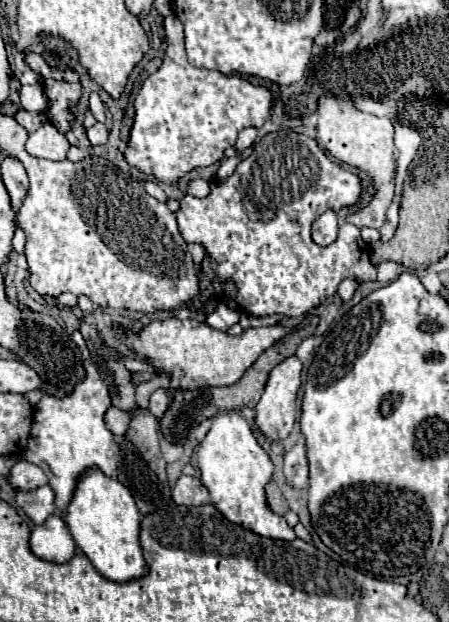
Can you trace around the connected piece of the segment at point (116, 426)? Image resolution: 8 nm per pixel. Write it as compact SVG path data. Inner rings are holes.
M110 407L106 411L106 425L114 435L124 435L126 433L126 425L130 425L130 413L122 413L120 409Z

